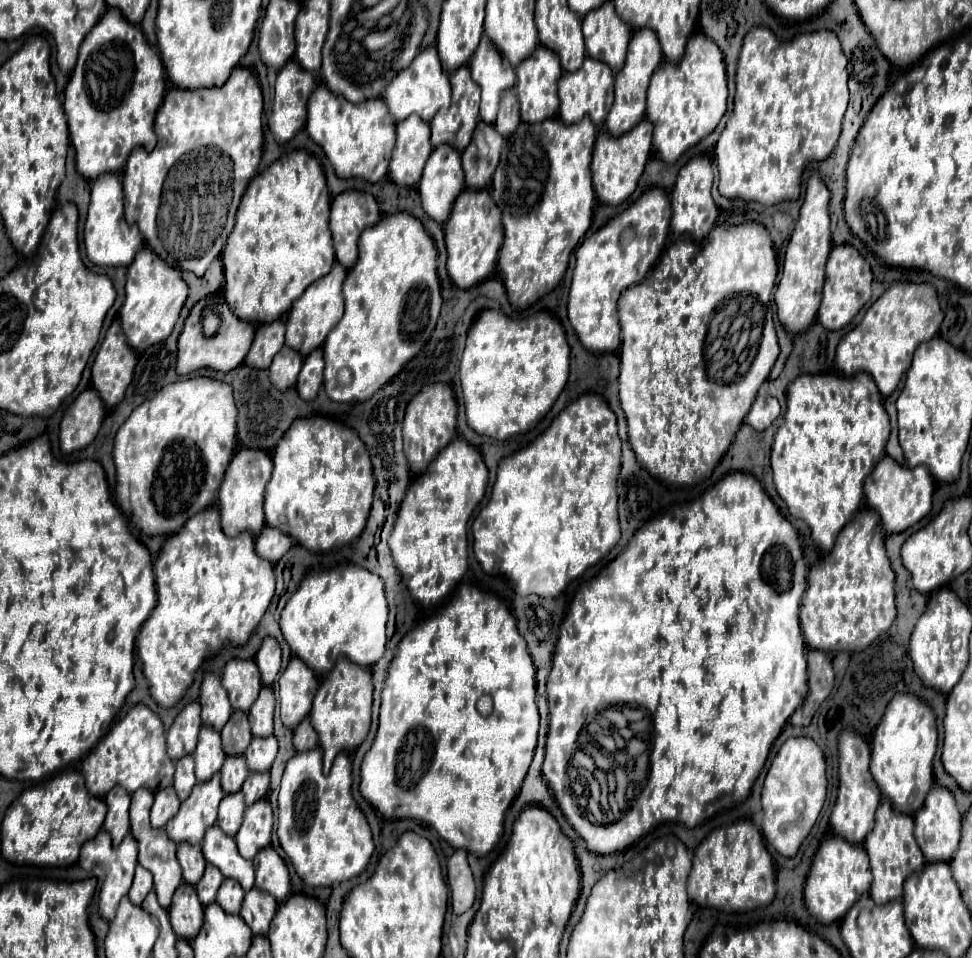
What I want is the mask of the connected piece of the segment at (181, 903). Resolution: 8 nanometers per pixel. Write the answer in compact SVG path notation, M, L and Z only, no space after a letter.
M180 884L168 914L176 936L184 940L194 940L200 924L204 922L204 906L196 896L196 888L190 884Z

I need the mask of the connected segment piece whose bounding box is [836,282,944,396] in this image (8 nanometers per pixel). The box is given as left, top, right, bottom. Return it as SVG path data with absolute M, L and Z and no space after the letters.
M894 282L864 314L862 322L848 332L838 350L836 350L836 368L852 378L860 372L866 372L876 382L882 396L890 396L898 382L902 380L908 364L912 362L914 350L934 338L942 324L942 310L936 296L936 290L930 284L912 284L912 282Z

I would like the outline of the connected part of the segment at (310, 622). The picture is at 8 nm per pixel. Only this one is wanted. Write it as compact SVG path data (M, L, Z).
M356 566L310 574L292 594L280 616L280 630L292 654L300 658L318 676L328 676L340 658L370 668L386 650L388 602L380 576Z

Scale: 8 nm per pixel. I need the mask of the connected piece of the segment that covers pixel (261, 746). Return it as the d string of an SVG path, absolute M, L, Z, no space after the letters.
M274 736L252 738L248 752L244 754L248 770L250 772L270 772L276 752L278 752L278 742Z

